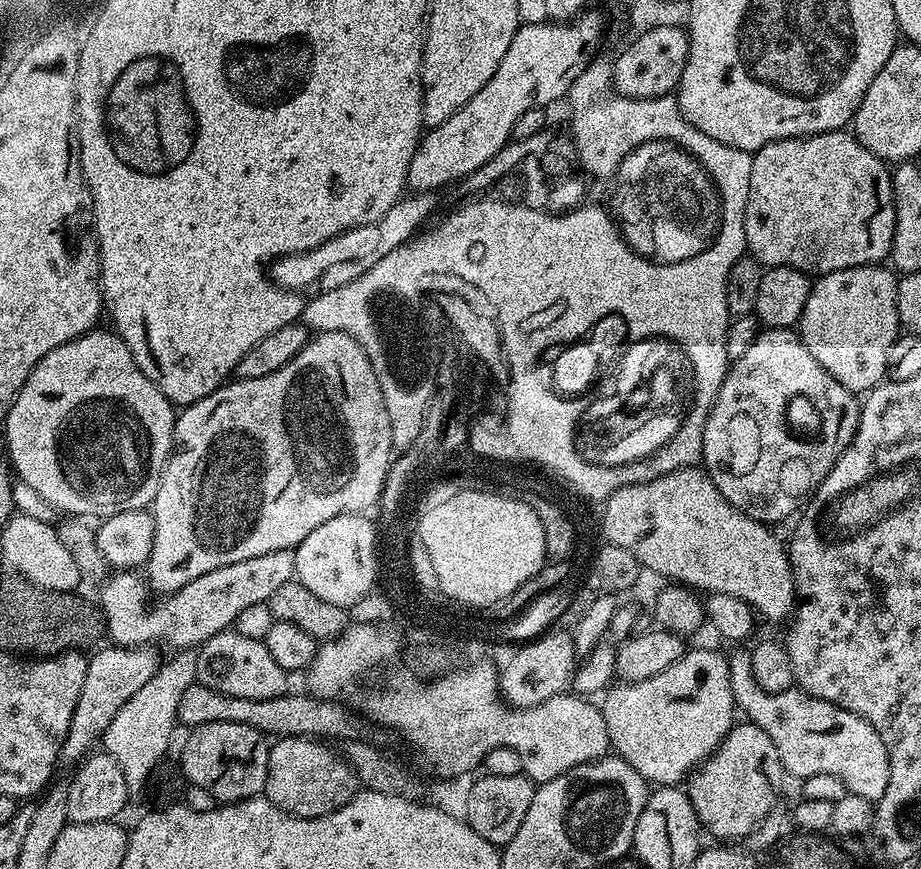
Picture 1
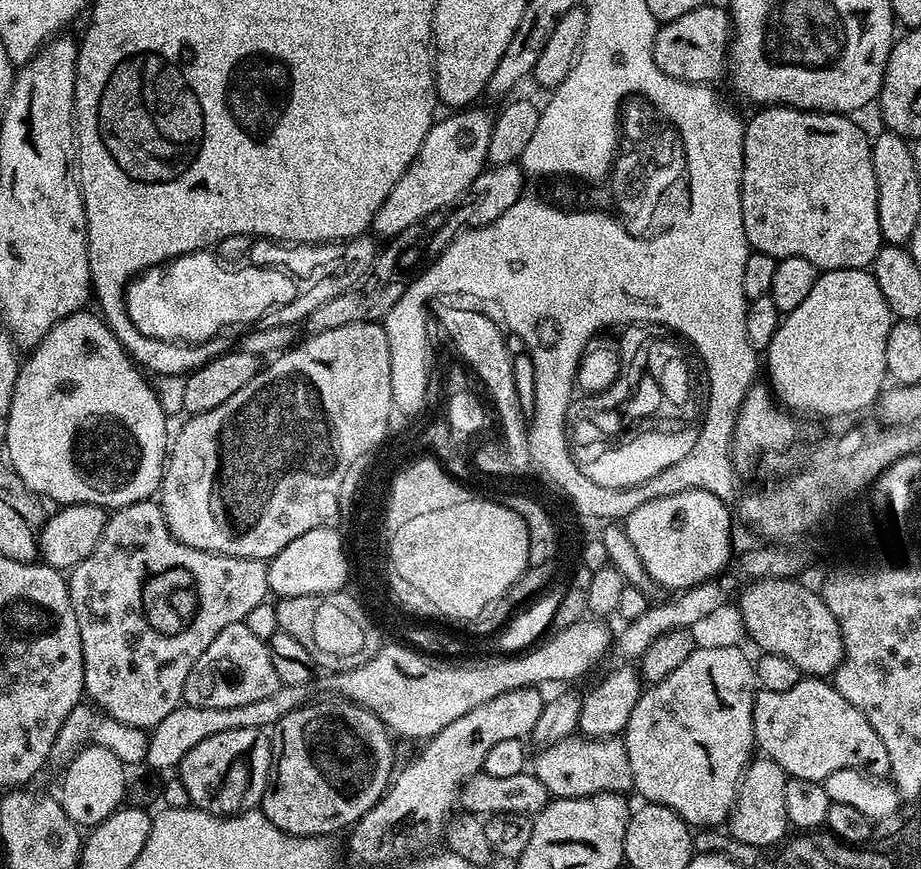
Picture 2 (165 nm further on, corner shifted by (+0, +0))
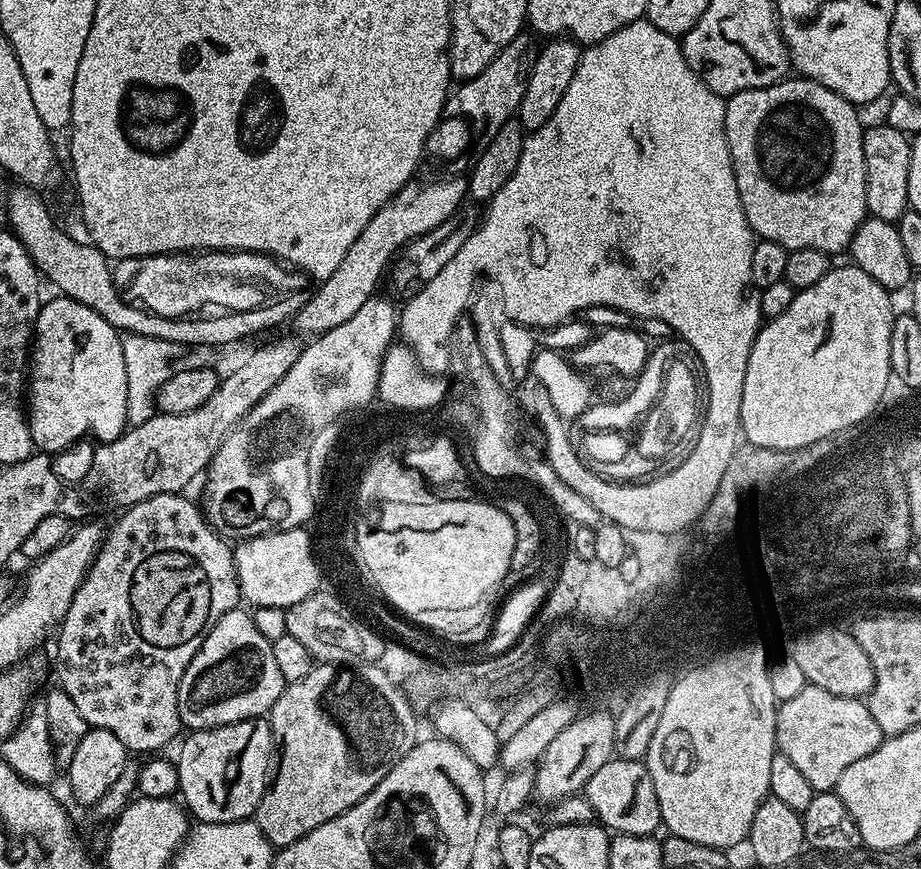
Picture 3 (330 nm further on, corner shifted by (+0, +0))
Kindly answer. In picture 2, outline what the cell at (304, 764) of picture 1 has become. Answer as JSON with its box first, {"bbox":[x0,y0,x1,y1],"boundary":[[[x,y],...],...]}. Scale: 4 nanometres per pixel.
{"bbox":[262,694,396,838],"boundary":[[[332,694],[329,697],[329,700],[313,699],[302,705],[301,708],[295,708],[290,714],[283,716],[278,725],[280,748],[278,744],[278,755],[274,760],[274,775],[271,777],[268,787],[264,789],[262,811],[266,818],[270,818],[270,822],[274,822],[274,826],[278,826],[278,830],[291,836],[323,836],[328,838],[333,835],[331,832],[340,832],[343,828],[344,831],[351,829],[352,825],[357,824],[383,798],[394,776],[392,763],[396,760],[396,748],[392,745],[393,733],[388,731],[388,727],[370,709],[363,708],[361,704],[355,704],[353,700],[346,700],[342,696]]]}

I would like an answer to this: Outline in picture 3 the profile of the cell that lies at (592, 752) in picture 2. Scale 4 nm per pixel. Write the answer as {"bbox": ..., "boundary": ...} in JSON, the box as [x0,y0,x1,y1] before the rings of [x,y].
{"bbox":[582,760,661,836],"boundary":[[[607,760],[602,770],[596,771],[594,778],[590,778],[582,794],[590,802],[593,817],[613,833],[622,836],[652,836],[655,828],[661,827],[654,782],[650,782],[647,764],[639,760]]]}

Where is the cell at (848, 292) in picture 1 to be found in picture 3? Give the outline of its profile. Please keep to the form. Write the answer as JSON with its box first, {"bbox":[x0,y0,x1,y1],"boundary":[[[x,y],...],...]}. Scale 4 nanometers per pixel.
{"bbox":[740,267,894,451],"boundary":[[[833,267],[832,271],[826,274],[826,278],[822,278],[822,282],[818,282],[812,288],[799,289],[794,302],[790,302],[790,307],[782,314],[778,314],[778,318],[768,320],[756,336],[754,346],[750,350],[750,358],[746,362],[746,382],[742,382],[740,426],[743,439],[749,445],[773,448],[774,450],[794,451],[795,448],[810,446],[819,440],[835,437],[837,433],[846,430],[848,427],[863,425],[867,417],[878,406],[888,380],[893,377],[892,367],[890,366],[890,330],[892,329],[894,311],[892,312],[892,300],[888,297],[891,295],[889,289],[882,287],[878,282],[874,282],[874,278],[870,278],[870,274],[866,274],[861,268],[847,267]]]}

